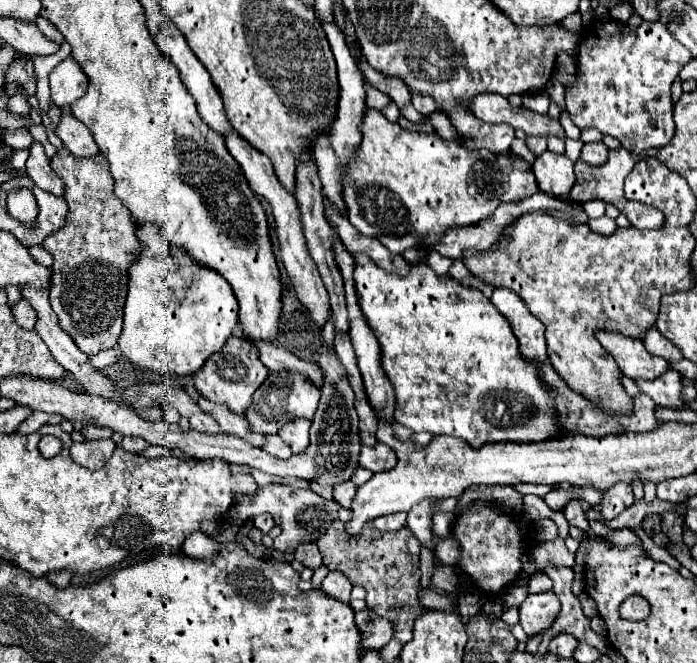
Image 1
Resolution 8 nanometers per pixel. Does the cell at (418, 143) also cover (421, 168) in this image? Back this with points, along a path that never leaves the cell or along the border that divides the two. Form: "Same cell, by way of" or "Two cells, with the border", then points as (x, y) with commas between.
Same cell, by way of (418, 156)

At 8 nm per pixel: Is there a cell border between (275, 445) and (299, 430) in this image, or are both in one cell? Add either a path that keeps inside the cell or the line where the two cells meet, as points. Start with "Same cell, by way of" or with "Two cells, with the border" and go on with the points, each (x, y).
Two cells, with the border (277, 434), (283, 439), (283, 442), (285, 442), (285, 444), (287, 444), (287, 446), (291, 448), (294, 455)

